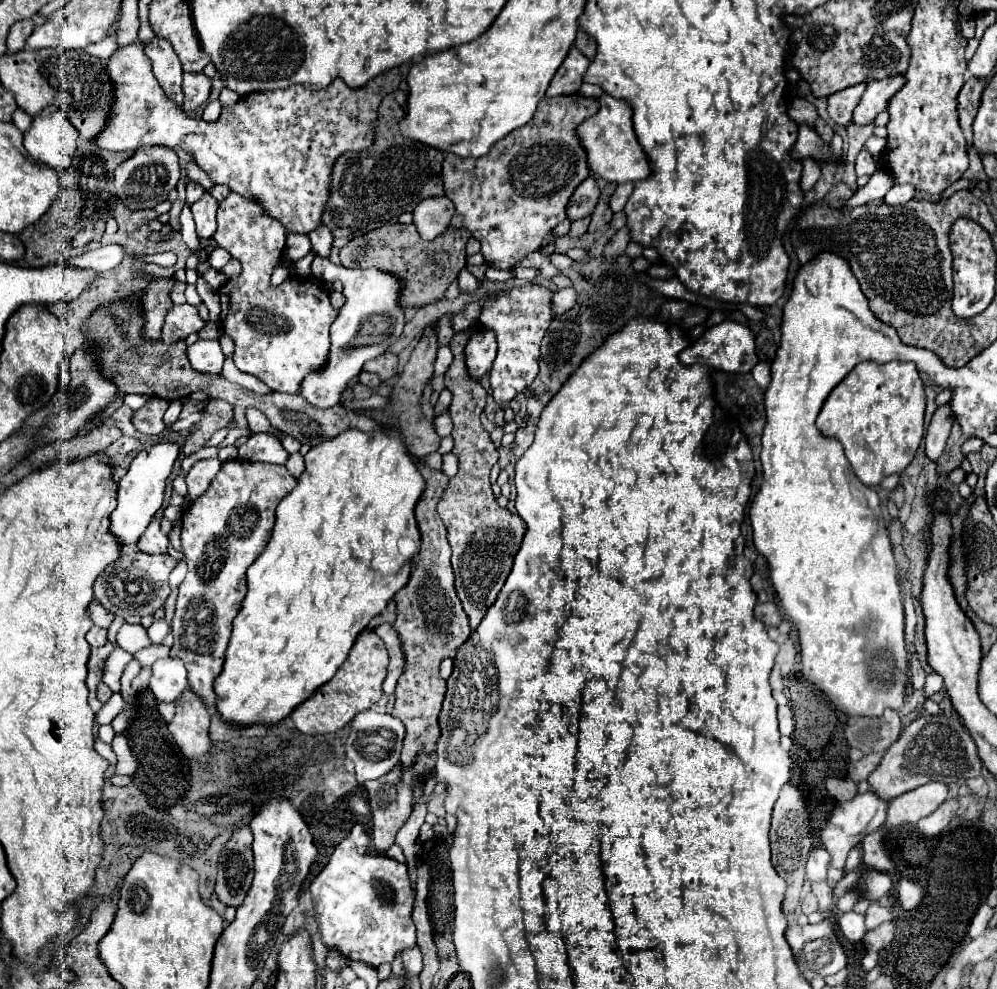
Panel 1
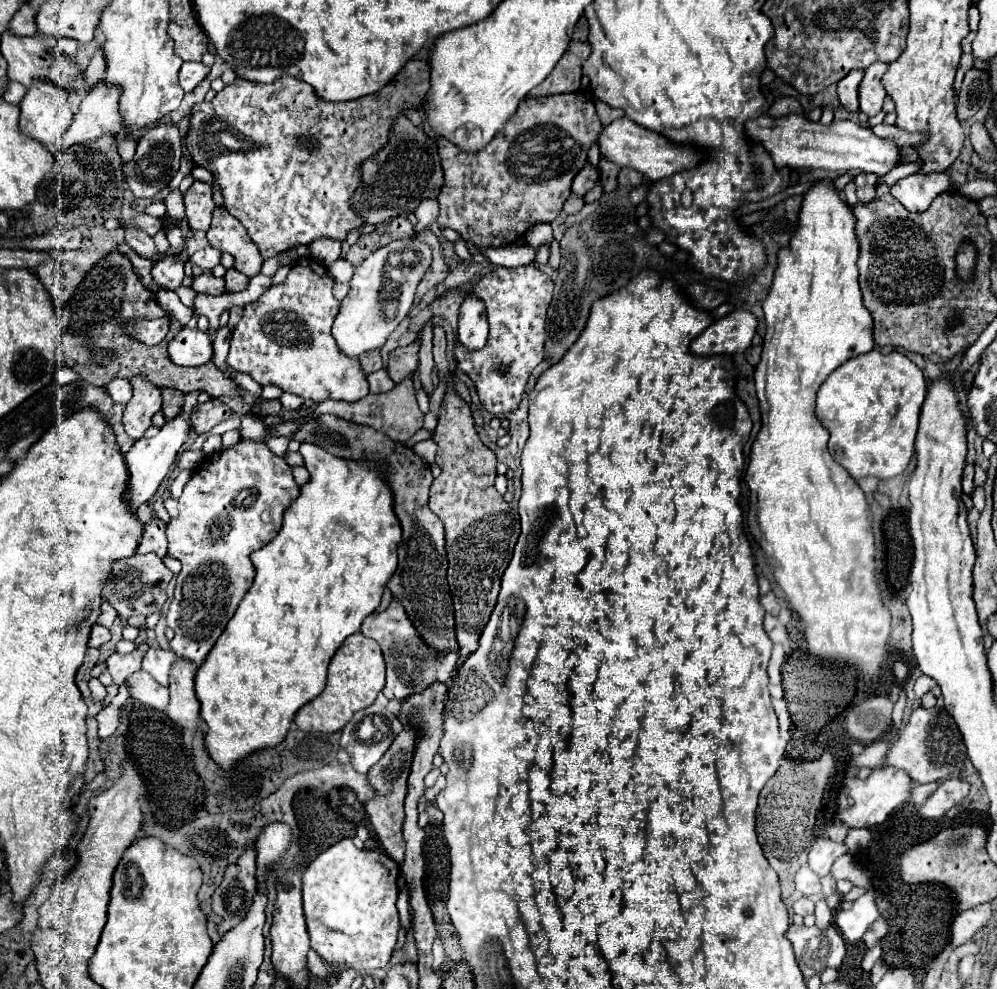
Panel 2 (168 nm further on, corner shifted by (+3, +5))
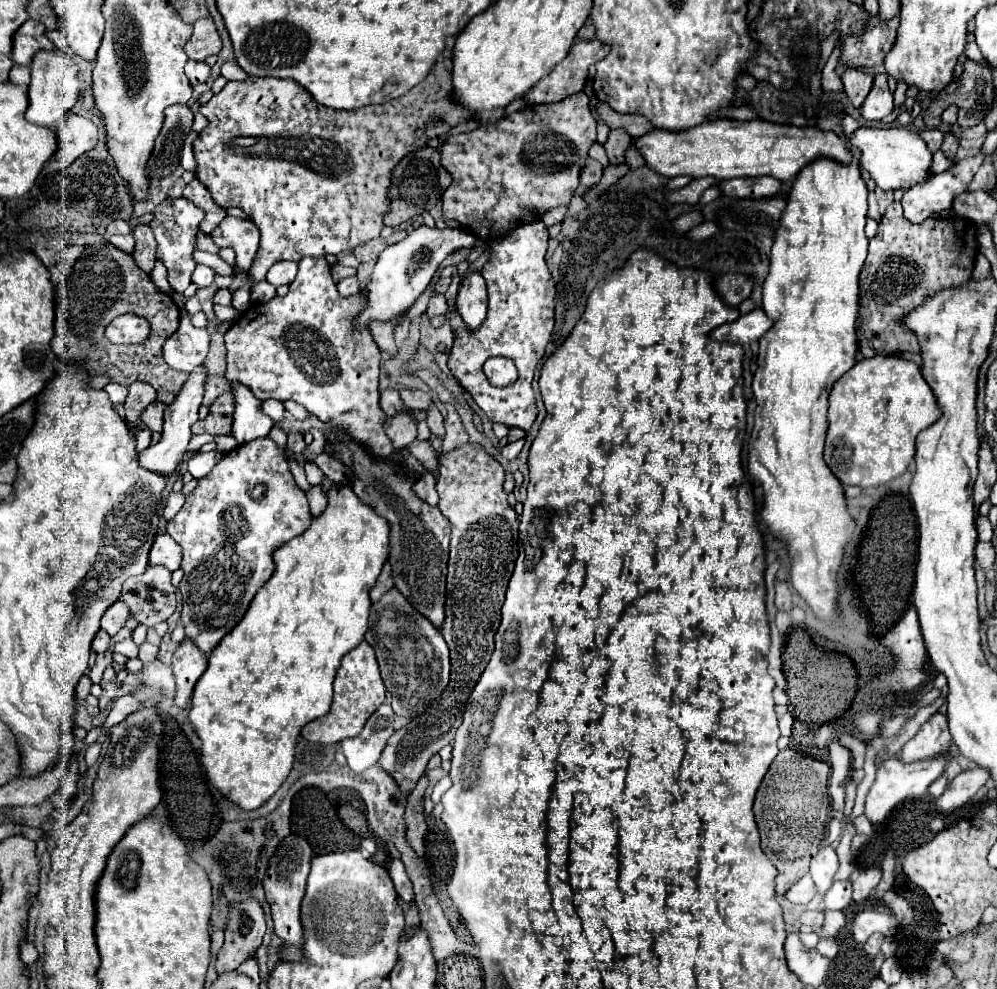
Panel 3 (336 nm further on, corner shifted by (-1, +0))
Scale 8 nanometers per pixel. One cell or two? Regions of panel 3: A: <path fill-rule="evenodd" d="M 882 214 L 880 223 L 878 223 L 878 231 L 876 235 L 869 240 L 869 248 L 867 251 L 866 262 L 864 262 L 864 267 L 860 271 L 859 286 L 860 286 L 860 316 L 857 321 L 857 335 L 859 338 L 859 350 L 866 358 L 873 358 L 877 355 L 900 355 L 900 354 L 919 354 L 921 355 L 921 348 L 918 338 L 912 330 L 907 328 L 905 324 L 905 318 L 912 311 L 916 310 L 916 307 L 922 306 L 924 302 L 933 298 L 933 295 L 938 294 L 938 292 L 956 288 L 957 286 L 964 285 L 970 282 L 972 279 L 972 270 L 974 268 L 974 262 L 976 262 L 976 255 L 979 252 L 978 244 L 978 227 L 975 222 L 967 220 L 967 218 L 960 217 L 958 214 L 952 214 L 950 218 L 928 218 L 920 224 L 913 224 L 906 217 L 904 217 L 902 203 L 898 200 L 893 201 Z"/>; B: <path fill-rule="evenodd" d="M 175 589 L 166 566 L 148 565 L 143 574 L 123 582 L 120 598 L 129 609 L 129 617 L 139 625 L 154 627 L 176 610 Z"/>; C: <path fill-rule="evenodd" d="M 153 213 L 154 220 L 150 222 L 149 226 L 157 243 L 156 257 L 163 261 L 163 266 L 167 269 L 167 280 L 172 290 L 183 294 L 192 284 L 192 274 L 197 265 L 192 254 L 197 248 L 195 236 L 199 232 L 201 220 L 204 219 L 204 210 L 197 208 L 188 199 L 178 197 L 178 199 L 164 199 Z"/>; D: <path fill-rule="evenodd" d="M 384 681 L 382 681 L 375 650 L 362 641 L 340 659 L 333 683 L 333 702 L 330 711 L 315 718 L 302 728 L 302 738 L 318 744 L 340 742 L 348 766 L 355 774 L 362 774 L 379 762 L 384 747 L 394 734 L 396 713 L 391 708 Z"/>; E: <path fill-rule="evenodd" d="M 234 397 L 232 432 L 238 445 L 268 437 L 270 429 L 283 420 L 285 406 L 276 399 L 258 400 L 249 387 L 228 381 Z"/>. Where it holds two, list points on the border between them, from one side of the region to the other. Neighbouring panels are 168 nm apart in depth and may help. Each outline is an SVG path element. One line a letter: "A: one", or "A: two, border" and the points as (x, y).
A: one
B: one
C: one
D: two, border (387, 701), (383, 702), (367, 718), (358, 734), (346, 737), (340, 742)
E: two, border (261, 401), (260, 408), (276, 423)

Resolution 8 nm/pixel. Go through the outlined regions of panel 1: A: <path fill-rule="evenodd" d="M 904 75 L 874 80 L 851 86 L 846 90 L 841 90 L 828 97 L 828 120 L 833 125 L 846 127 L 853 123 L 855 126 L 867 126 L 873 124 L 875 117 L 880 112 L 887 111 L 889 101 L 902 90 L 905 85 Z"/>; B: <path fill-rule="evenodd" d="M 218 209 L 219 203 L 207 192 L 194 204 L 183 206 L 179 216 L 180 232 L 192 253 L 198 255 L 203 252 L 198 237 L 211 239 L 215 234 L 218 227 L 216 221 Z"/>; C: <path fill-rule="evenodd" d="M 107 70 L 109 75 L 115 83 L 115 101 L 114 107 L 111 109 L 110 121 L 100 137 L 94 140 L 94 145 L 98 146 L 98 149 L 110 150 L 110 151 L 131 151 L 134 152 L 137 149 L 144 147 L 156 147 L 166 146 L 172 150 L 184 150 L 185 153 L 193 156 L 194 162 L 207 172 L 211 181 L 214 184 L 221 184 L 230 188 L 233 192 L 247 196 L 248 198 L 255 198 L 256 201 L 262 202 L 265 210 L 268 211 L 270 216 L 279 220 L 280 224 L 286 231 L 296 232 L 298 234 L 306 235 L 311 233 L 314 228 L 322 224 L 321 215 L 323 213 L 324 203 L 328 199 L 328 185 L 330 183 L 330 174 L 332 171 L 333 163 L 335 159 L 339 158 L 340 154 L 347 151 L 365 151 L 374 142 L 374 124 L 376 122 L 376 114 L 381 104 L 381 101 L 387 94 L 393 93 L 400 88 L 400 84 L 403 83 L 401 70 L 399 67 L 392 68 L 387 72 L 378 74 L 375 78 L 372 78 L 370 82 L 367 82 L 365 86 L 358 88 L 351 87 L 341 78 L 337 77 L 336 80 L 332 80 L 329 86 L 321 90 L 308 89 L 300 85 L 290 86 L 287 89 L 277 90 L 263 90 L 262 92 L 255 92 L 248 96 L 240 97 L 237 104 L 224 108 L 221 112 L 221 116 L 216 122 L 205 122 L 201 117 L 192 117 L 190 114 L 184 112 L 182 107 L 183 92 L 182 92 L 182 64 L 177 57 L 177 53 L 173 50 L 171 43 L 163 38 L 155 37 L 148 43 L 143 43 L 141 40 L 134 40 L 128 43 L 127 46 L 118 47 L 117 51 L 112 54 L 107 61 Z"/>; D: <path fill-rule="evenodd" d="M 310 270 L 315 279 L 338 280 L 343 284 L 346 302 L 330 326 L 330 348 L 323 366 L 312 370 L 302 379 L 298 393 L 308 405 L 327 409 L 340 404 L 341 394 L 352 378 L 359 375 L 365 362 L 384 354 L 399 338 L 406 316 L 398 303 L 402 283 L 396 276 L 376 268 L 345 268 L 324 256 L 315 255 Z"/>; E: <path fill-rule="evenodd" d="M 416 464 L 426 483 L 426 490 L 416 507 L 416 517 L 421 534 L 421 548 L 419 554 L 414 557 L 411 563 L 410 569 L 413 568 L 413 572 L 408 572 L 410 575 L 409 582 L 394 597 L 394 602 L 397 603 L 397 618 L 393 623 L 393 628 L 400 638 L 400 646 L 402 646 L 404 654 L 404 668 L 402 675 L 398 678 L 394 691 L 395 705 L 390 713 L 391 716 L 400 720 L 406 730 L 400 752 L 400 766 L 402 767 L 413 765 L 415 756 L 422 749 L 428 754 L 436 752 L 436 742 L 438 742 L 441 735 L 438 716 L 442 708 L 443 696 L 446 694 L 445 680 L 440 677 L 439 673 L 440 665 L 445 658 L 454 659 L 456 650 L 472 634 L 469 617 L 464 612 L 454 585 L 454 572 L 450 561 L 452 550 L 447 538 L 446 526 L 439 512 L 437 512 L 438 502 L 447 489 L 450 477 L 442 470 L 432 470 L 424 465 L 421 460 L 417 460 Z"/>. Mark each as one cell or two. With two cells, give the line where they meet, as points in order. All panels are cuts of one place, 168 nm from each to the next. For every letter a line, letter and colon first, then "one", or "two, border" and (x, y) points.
A: two, border (866, 83), (862, 96), (852, 110), (852, 122)
B: two, border (190, 205), (190, 212), (195, 224), (195, 233), (198, 236)
C: two, border (144, 44), (144, 52), (150, 60), (152, 73), (158, 84), (168, 97), (181, 106)
D: one
E: one

